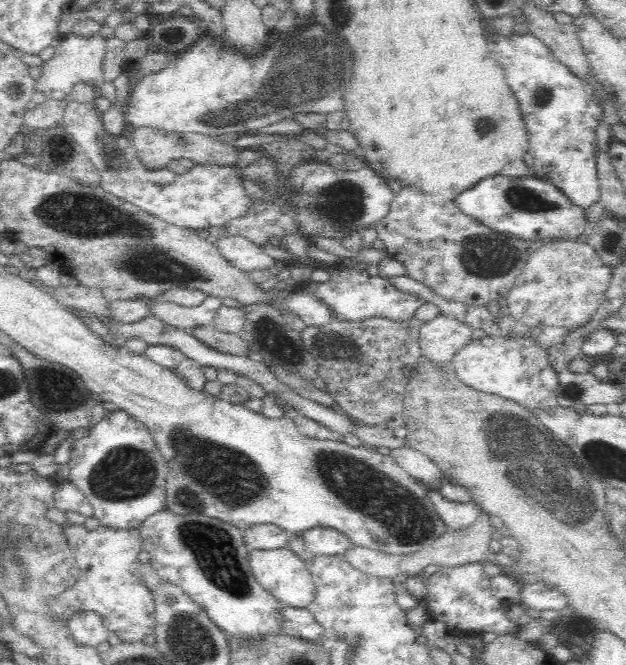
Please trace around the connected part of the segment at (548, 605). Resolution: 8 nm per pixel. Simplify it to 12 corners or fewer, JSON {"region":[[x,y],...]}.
{"region":[[542,583],[521,585],[525,610],[560,612],[568,606],[562,593]]}

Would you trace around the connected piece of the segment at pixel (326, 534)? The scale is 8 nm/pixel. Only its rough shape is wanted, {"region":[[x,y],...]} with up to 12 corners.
{"region":[[334,528],[302,534],[314,556],[344,555],[351,542]]}

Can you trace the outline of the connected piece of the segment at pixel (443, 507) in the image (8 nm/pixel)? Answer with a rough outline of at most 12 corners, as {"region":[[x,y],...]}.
{"region":[[427,495],[449,532],[474,524],[482,512],[471,500]]}

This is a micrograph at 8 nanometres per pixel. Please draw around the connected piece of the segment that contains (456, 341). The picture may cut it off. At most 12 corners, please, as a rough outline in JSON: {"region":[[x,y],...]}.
{"region":[[440,314],[420,329],[420,356],[446,368],[475,338]]}

